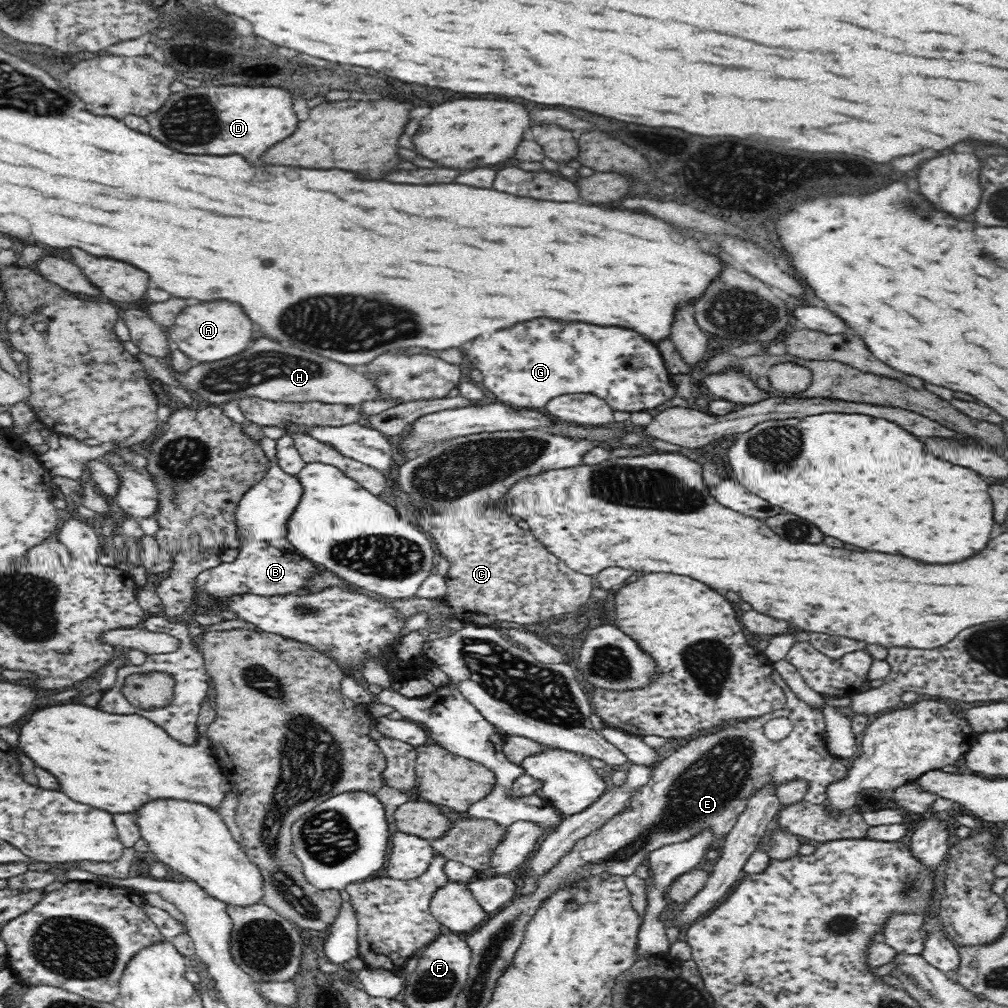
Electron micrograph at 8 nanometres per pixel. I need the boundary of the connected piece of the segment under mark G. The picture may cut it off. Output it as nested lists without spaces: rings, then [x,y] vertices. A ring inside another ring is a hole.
[[[528,322],[524,326],[516,326],[512,330],[500,330],[500,334],[490,334],[488,338],[476,338],[470,348],[466,348],[466,356],[472,362],[472,366],[476,370],[480,370],[483,374],[483,382],[481,386],[488,392],[490,397],[499,400],[502,404],[510,405],[512,408],[515,406],[520,409],[530,410],[543,410],[546,404],[554,398],[563,395],[574,394],[592,394],[594,397],[602,399],[608,407],[616,412],[638,412],[650,409],[657,409],[666,403],[666,400],[674,398],[675,386],[671,383],[670,373],[664,367],[664,360],[660,351],[656,346],[652,346],[652,342],[644,342],[644,338],[640,338],[638,334],[632,334],[630,330],[600,330],[598,326],[556,326],[556,322],[532,322],[532,326],[528,326]]]

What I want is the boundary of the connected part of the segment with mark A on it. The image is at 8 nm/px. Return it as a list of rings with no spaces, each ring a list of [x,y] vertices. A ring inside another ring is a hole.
[[[208,302],[184,308],[174,323],[168,327],[168,336],[196,364],[212,364],[235,357],[244,352],[252,341],[253,323],[244,318],[240,306],[228,306],[228,302]]]

